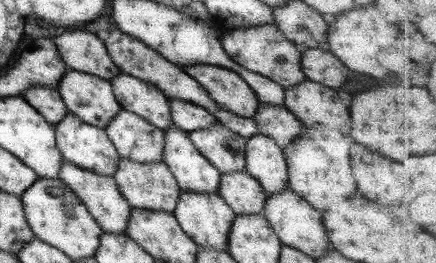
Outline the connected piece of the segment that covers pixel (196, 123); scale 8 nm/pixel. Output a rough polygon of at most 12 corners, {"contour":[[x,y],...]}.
{"contour":[[169,99],[172,124],[185,132],[217,119],[200,106]]}

